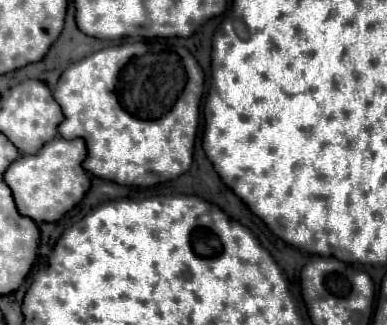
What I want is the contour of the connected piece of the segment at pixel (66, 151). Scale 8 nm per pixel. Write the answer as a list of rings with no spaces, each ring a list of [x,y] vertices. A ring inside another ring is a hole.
[[[54,138],[34,156],[20,156],[10,170],[4,174],[4,182],[12,190],[18,214],[28,216],[34,222],[56,222],[68,210],[72,210],[86,190],[90,188],[90,176],[82,170],[82,160],[86,158],[86,144],[76,140]]]

